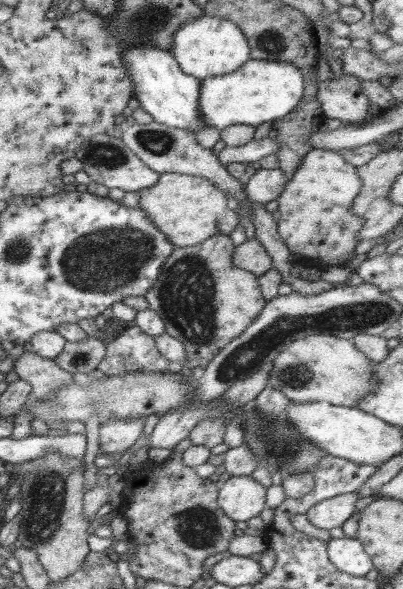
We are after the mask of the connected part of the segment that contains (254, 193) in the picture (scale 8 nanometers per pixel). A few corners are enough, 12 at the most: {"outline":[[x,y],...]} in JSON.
{"outline":[[259,169],[245,178],[245,194],[266,205],[277,200],[287,177]]}

